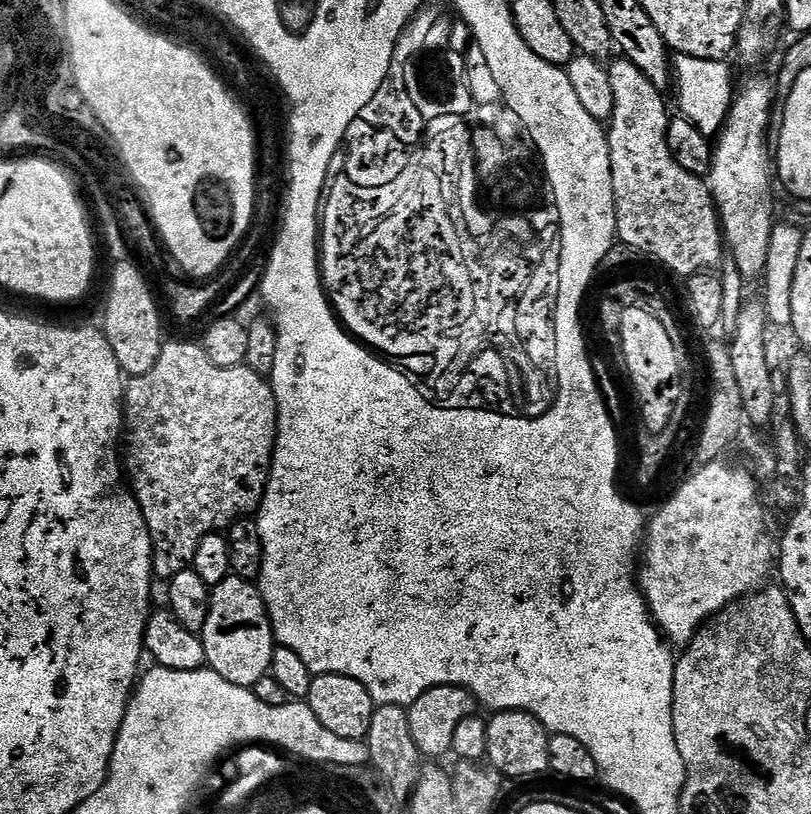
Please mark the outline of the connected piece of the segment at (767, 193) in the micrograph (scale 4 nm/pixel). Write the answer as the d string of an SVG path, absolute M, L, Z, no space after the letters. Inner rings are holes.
M771 79L768 80L748 80L744 84L744 89L735 93L732 108L728 112L728 116L724 120L724 126L720 129L718 135L714 140L714 147L712 150L712 170L708 173L706 180L712 190L712 198L716 202L716 210L720 217L720 224L722 227L722 235L725 239L727 251L732 255L734 261L738 264L738 270L741 271L741 276L745 282L752 282L752 280L759 281L765 275L767 270L767 254L770 251L770 240L772 230L774 227L774 220L772 220L772 180L774 184L774 156L770 151L768 152L768 127L774 121L774 84Z

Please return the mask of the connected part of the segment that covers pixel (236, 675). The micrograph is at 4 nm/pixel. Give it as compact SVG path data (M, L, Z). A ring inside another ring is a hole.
M229 574L211 589L211 593L210 614L206 614L206 626L202 633L207 667L222 674L222 678L234 686L252 688L260 678L269 675L272 649L277 647L260 589L253 581Z

